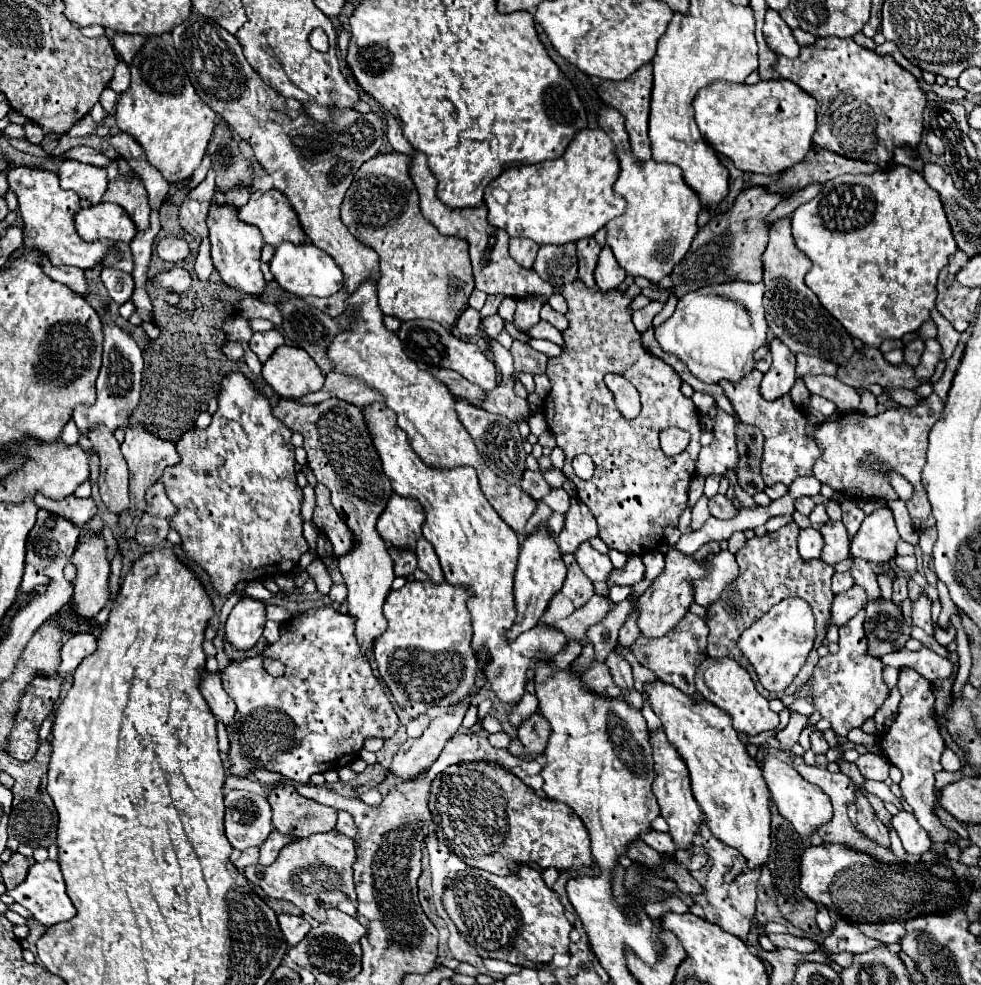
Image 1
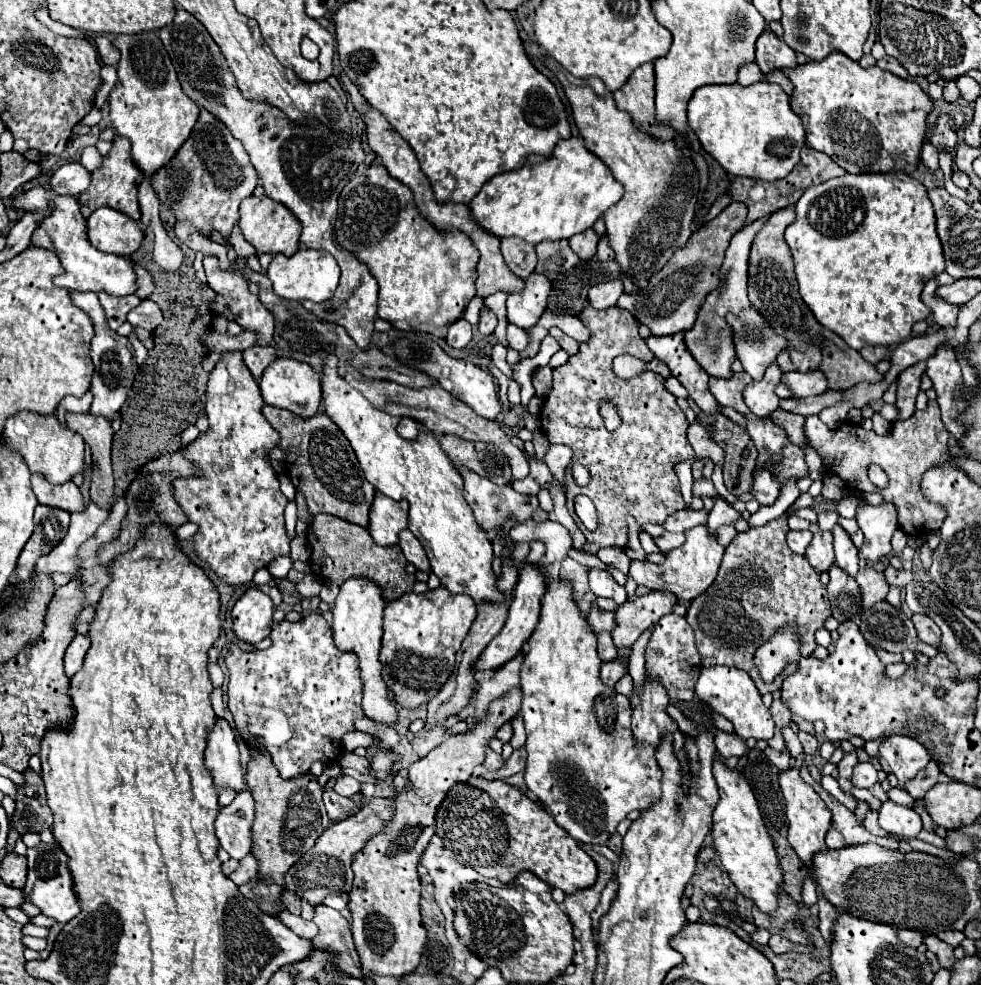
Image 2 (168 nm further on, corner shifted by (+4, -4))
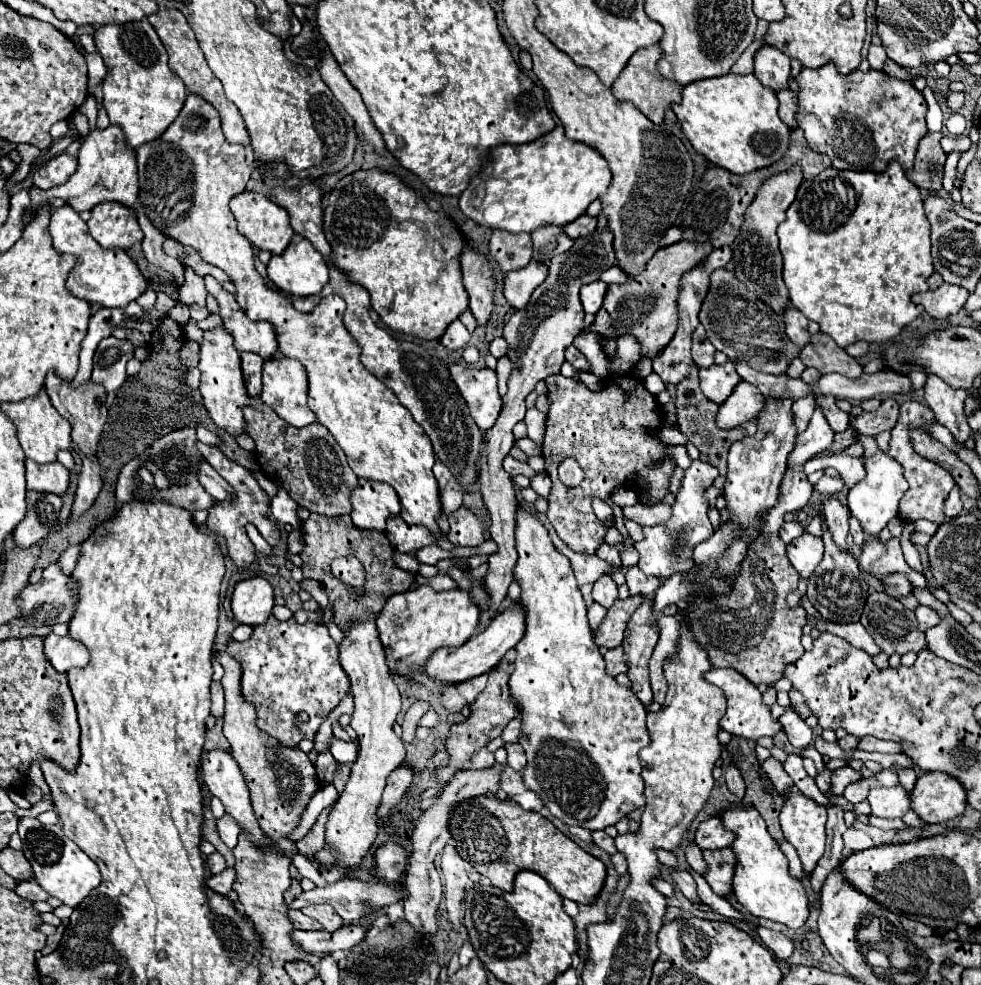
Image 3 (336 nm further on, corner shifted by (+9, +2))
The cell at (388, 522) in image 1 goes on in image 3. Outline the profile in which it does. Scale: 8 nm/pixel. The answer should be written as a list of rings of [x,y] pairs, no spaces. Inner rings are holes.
[[[358,478],[358,486],[352,492],[352,522],[358,528],[384,530],[390,516],[400,514],[400,500],[388,484]]]

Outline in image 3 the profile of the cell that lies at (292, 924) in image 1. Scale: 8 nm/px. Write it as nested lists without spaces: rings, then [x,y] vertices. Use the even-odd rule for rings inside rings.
[[[288,910],[288,918],[292,920],[292,924],[294,924],[296,930],[322,930],[322,926],[316,920],[308,918],[300,910]]]

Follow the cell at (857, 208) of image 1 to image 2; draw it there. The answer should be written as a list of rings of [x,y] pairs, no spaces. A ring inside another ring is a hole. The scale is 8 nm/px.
[[[887,172],[887,174],[845,174],[841,178],[833,178],[827,180],[819,186],[811,186],[811,190],[807,190],[799,202],[795,204],[795,212],[797,218],[793,224],[787,226],[785,230],[785,242],[791,248],[793,260],[795,260],[795,274],[797,274],[797,282],[799,282],[799,294],[801,298],[807,302],[807,306],[811,308],[811,312],[815,314],[815,318],[829,330],[833,330],[835,334],[839,334],[851,348],[861,350],[867,344],[883,344],[883,346],[891,346],[891,344],[899,344],[903,340],[907,340],[911,336],[913,324],[919,320],[925,320],[931,310],[923,304],[921,300],[921,290],[925,286],[927,280],[935,278],[939,272],[945,270],[945,258],[943,258],[943,248],[935,230],[935,214],[933,214],[933,206],[931,200],[927,198],[927,190],[925,186],[911,178],[905,172]]]

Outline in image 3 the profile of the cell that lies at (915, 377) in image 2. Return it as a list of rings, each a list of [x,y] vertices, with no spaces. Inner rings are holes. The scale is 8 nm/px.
[[[890,398],[890,400],[884,400],[878,410],[862,412],[850,426],[854,426],[854,430],[860,436],[876,438],[880,432],[892,430],[896,420],[898,420],[898,404]]]

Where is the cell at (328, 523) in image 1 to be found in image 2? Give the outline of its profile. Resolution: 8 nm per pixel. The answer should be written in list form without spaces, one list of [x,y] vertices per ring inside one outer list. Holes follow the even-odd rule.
[[[317,514],[313,518],[313,524],[309,526],[309,546],[311,546],[311,566],[317,576],[329,578],[335,584],[341,584],[345,578],[363,576],[371,578],[383,588],[385,600],[395,600],[407,590],[413,588],[415,578],[405,572],[407,560],[403,558],[403,552],[399,546],[381,548],[375,544],[367,528],[361,528],[357,524],[349,524],[345,520],[339,520],[329,514]]]

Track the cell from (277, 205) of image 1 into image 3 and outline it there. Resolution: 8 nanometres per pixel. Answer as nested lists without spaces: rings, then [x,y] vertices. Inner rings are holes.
[[[242,192],[230,200],[230,210],[238,222],[238,232],[250,240],[250,244],[258,250],[268,250],[270,254],[282,254],[292,240],[294,230],[290,228],[288,212],[274,204],[270,198],[258,192]]]

